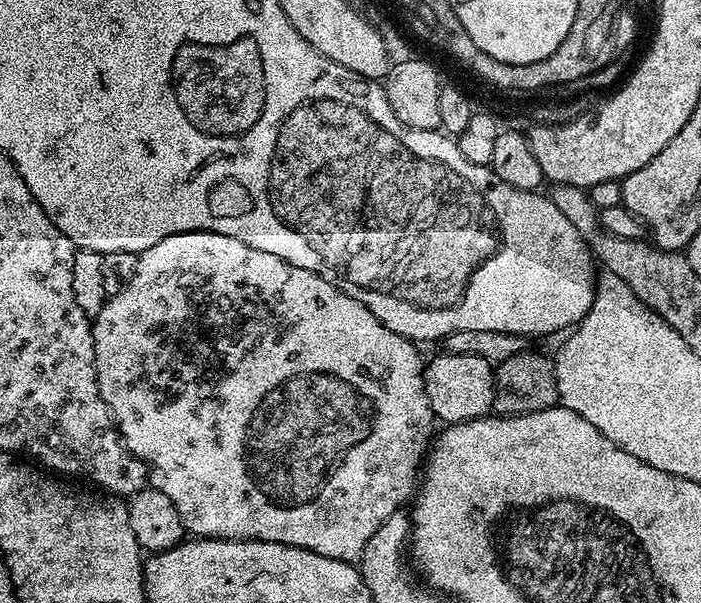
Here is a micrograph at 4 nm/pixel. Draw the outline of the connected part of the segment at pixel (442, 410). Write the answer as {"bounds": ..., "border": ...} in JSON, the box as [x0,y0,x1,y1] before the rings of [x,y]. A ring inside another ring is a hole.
{"bounds":[424,350,496,425],"border":[[[447,350],[441,353],[441,356],[434,357],[432,361],[429,359],[424,366],[426,398],[430,398],[433,417],[450,425],[489,415],[496,399],[494,365],[486,362],[486,358],[474,354],[454,354]]]}

